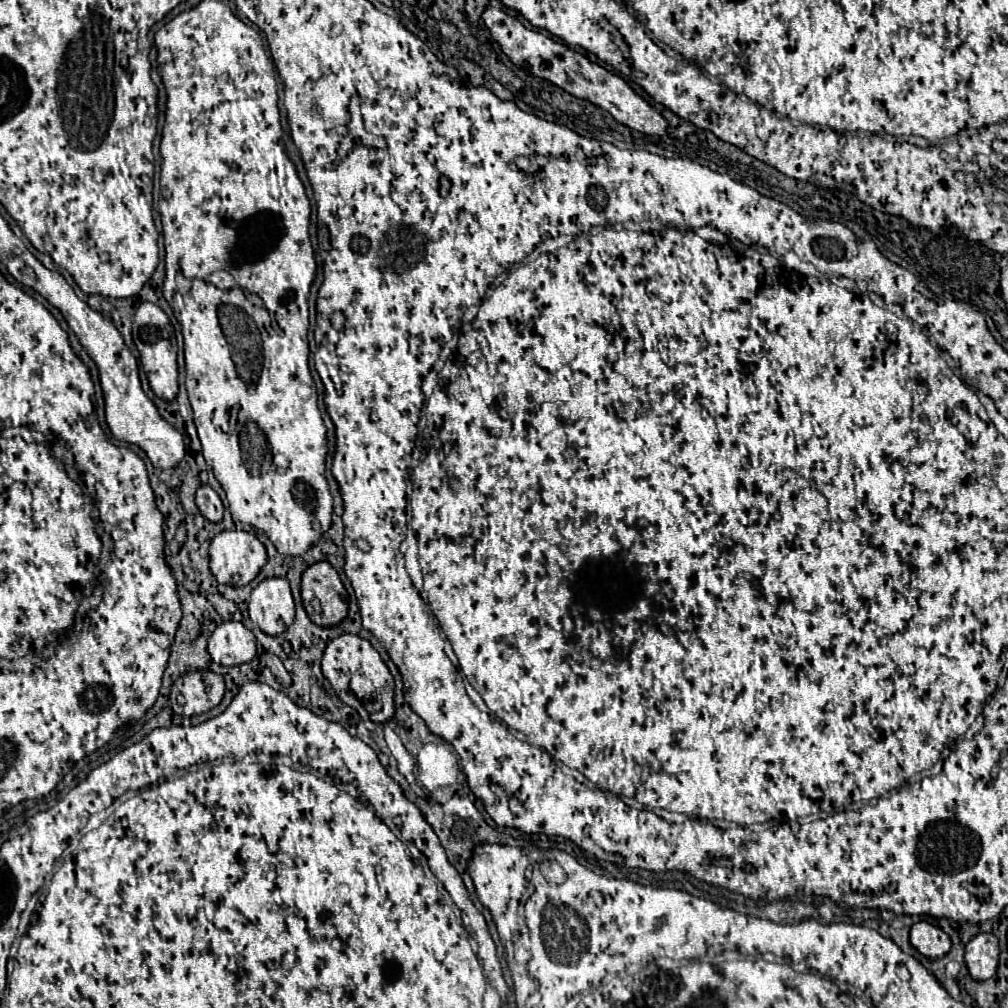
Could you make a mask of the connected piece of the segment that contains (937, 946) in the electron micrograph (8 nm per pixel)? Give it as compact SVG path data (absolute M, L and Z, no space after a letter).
M918 921L916 925L912 925L910 943L928 959L940 959L952 947L950 937L940 927L928 921Z

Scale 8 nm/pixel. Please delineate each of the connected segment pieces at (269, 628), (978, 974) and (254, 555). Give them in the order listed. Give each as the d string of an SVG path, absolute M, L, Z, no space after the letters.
M264 579L254 591L248 605L254 625L266 635L280 635L294 621L294 599L286 579Z
M978 933L976 937L972 937L964 953L966 967L970 975L978 981L994 977L998 967L998 957L1000 957L1000 945L996 935L992 933Z
M222 531L210 543L210 569L218 583L240 575L240 585L250 583L266 563L266 547L252 531Z

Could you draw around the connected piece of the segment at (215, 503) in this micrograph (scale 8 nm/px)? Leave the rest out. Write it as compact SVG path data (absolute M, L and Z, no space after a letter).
M200 485L196 491L196 505L200 509L200 513L208 519L208 521L220 521L224 515L224 505L218 497L218 493L210 487L210 485Z

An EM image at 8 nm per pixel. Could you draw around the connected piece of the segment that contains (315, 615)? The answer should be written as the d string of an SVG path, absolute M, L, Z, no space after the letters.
M316 561L302 573L300 595L308 617L320 627L336 625L348 615L346 589L328 561Z

